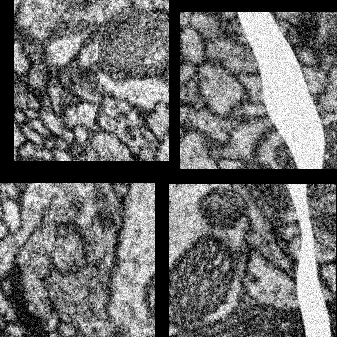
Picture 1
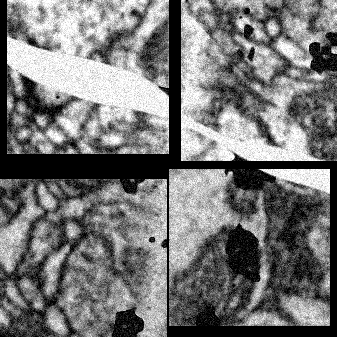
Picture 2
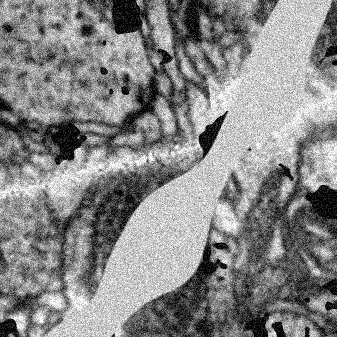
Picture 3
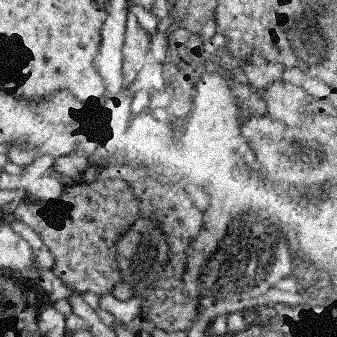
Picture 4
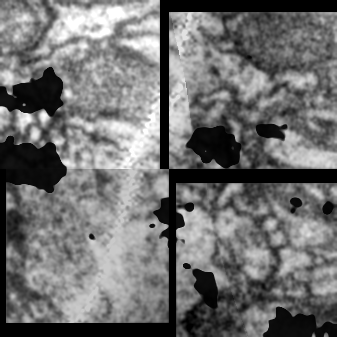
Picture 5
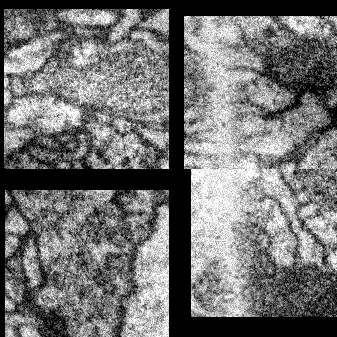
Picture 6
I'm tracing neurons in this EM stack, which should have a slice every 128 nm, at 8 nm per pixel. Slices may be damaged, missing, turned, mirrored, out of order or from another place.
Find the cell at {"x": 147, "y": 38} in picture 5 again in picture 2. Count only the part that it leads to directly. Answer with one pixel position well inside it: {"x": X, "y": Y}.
{"x": 265, "y": 63}

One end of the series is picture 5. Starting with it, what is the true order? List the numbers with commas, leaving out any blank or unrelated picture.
5, 6, 1, 2, 4, 3

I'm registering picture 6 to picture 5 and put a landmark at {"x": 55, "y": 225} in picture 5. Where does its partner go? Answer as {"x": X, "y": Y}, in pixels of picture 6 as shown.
{"x": 54, "y": 247}

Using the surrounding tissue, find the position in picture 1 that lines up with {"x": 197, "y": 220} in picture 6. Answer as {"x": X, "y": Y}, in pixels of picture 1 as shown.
{"x": 147, "y": 231}

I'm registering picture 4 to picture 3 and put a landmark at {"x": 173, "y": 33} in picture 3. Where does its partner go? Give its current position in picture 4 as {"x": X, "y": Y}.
{"x": 200, "y": 9}

